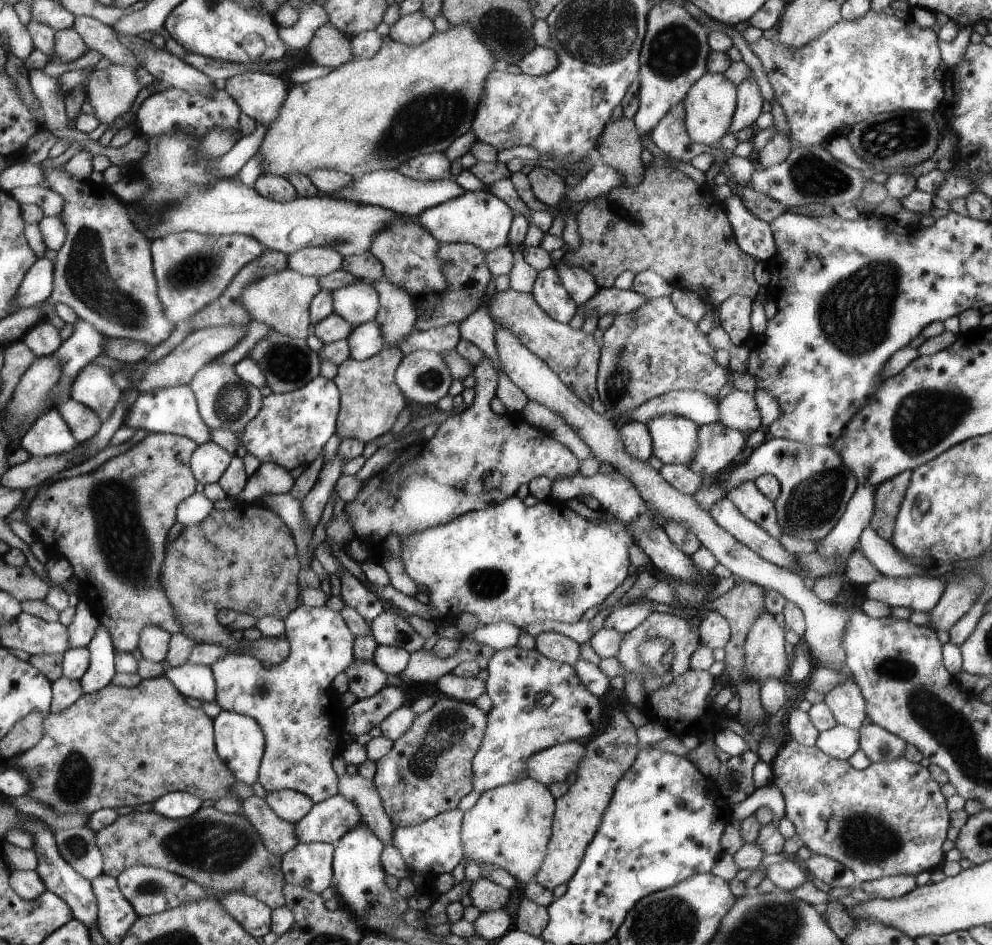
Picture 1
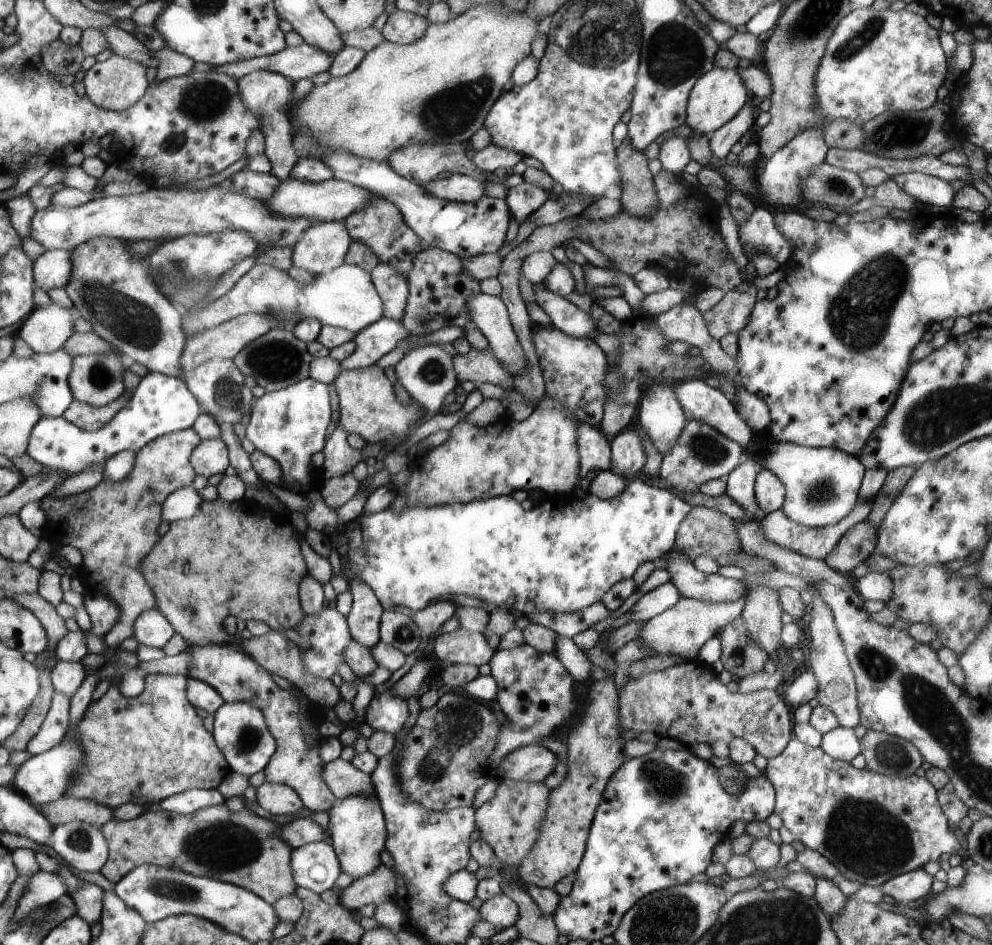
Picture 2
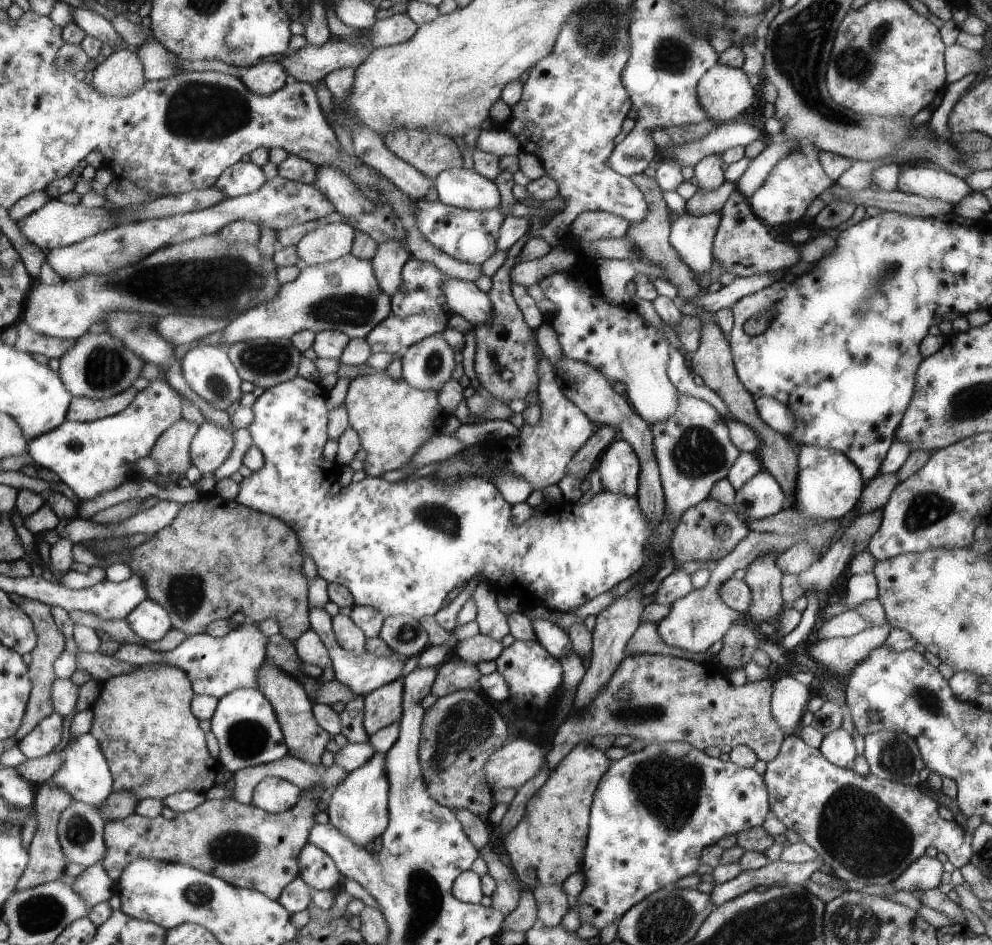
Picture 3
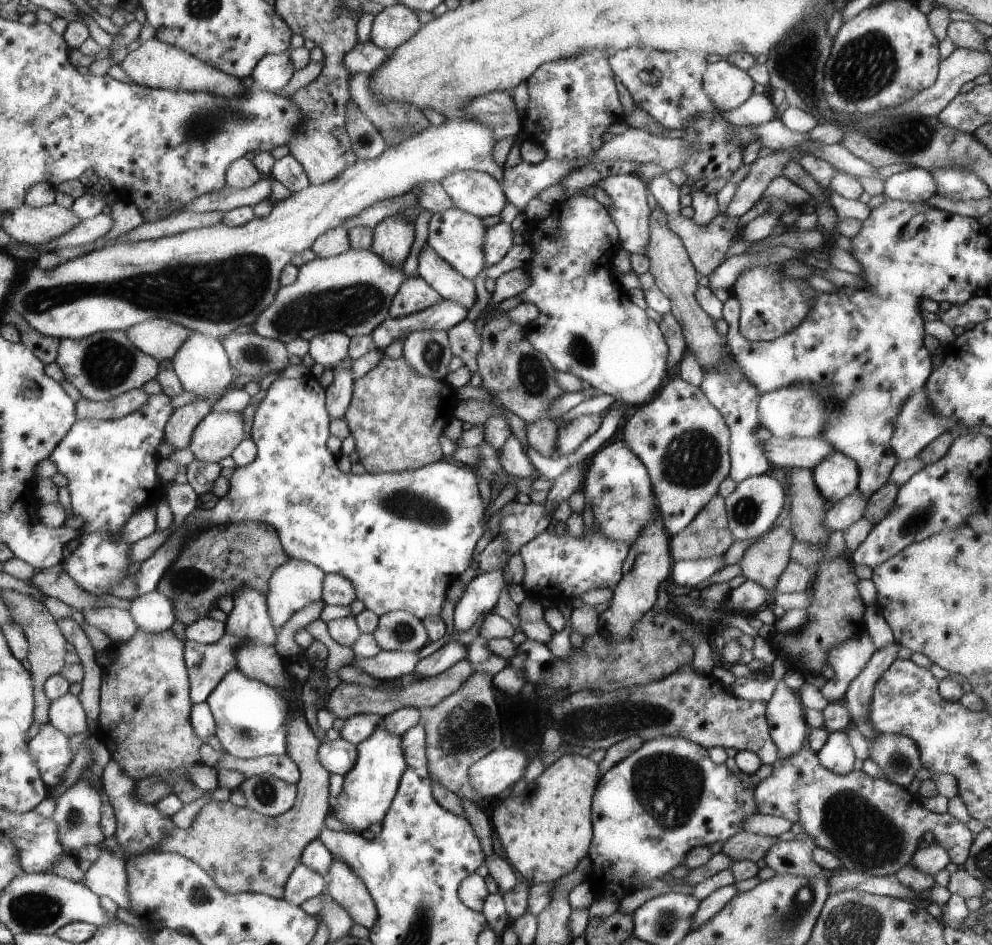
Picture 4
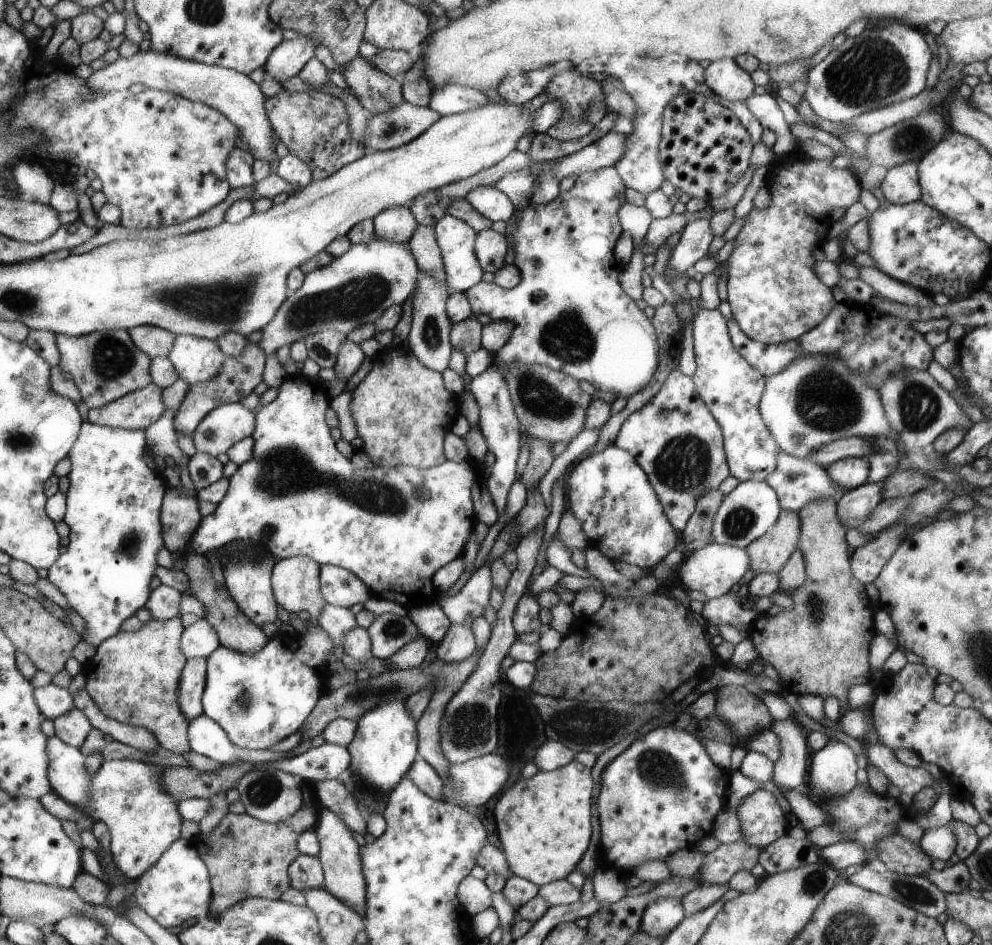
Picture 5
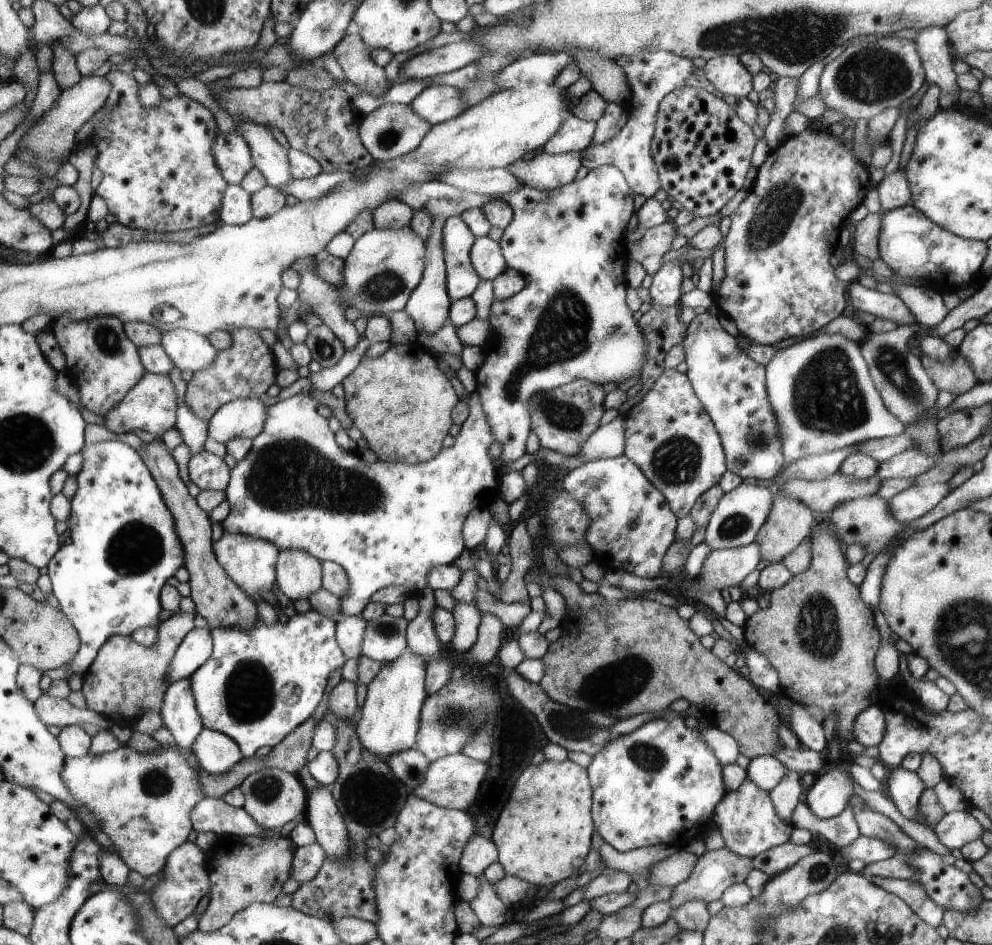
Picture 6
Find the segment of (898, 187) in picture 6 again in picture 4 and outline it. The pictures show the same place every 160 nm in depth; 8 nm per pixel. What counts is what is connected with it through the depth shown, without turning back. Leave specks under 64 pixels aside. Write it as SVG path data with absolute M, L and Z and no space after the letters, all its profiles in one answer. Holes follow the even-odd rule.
M912 167L892 174L883 181L883 195L886 199L921 203L929 200L935 193L933 178L926 169Z

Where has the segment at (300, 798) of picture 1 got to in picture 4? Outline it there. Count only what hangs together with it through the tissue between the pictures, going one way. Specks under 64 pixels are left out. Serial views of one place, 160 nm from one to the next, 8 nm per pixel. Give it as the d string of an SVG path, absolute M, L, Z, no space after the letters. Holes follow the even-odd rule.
M269 774L247 777L240 788L247 798L247 807L267 817L291 811L299 796L297 785Z

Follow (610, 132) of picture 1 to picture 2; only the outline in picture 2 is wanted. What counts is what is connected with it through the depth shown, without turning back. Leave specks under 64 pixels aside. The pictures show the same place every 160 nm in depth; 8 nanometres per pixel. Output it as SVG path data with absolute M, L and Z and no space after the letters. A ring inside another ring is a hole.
M623 138L617 146L616 163L623 180L618 200L625 211L636 217L650 217L658 201L647 161L643 151L630 147L629 138Z

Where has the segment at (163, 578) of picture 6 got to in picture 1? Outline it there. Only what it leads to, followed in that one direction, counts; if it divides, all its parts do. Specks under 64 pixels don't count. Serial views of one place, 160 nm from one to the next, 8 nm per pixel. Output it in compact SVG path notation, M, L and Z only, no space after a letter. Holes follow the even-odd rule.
M179 385L151 393L140 393L138 401L125 420L126 425L135 430L143 430L147 435L171 433L193 439L200 445L213 441L212 428L201 416L198 400L191 385ZM53 406L47 414L34 422L19 440L19 444L33 457L46 457L71 450L78 442L60 410Z

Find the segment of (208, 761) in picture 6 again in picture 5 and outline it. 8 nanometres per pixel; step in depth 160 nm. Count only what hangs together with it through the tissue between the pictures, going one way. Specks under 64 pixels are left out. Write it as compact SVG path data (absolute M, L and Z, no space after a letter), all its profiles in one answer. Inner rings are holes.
M207 714L190 722L190 745L199 754L225 763L239 758L245 763L267 763L285 757L296 757L311 748L310 740L302 740L291 750L278 753L273 751L248 751L231 742L227 731Z

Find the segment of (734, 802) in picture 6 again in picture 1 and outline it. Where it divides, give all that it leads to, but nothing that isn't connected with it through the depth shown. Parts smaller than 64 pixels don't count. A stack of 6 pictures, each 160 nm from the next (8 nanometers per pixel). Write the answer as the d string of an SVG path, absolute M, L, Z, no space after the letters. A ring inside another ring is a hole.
M788 738L784 744L779 746L776 755L770 762L772 770L772 780L775 786L781 791L784 800L784 817L791 821L794 826L794 832L799 839L799 843L806 846L813 855L825 855L840 862L846 866L857 878L857 882L872 881L881 877L890 877L893 875L916 876L920 872L931 872L937 868L937 864L943 860L941 852L941 842L946 840L945 830L947 830L947 809L945 808L945 797L941 794L940 785L936 779L929 774L927 768L912 763L905 758L897 757L887 762L874 762L869 764L863 770L855 770L849 766L847 761L831 758L824 751L820 751L815 745L803 746L793 739Z

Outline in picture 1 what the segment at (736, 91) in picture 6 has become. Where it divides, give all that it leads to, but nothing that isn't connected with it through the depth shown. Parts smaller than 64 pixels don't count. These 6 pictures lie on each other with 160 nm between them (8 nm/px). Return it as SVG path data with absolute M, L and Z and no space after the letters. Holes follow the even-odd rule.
M705 72L684 97L684 125L688 137L694 142L711 146L725 135L736 110L736 86L721 73Z

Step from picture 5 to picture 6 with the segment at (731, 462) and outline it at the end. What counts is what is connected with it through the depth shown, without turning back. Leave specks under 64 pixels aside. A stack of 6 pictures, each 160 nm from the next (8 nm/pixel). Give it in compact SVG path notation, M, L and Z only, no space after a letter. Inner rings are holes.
M705 311L695 315L686 326L685 338L682 340L687 367L685 373L696 397L703 403L704 409L711 416L716 430L720 433L728 472L736 474L746 482L769 482L783 468L784 453L780 450L783 444L780 439L780 429L776 426L772 406L768 401L764 366L749 358L738 345L736 338L725 332L717 320L718 315L711 315Z

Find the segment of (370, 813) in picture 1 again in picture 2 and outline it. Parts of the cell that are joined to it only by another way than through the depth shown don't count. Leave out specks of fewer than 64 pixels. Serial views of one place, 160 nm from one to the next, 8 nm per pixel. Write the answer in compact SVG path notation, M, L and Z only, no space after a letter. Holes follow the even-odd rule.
M343 758L327 763L322 775L339 800L376 792L372 775L359 770L351 761L346 762Z

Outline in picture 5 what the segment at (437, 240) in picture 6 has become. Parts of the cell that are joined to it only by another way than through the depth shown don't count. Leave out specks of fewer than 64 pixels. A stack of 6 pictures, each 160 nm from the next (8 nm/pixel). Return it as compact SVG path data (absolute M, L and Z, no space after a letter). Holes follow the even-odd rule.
M421 276L418 288L413 296L413 321L408 336L408 346L421 359L421 362L431 370L441 373L448 367L451 360L452 345L448 334L451 332L452 323L449 322L448 314L445 310L450 290L447 290L445 283L435 282L433 278Z

